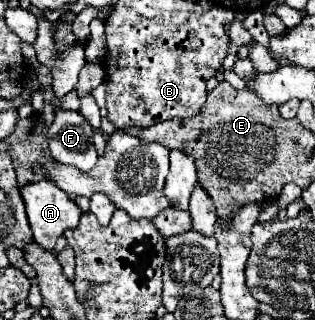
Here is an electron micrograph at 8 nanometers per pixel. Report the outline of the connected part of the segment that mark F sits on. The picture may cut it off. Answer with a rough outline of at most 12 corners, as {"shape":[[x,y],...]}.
{"shape":[[57,108],[51,156],[87,172],[97,162],[93,128],[79,112]]}

